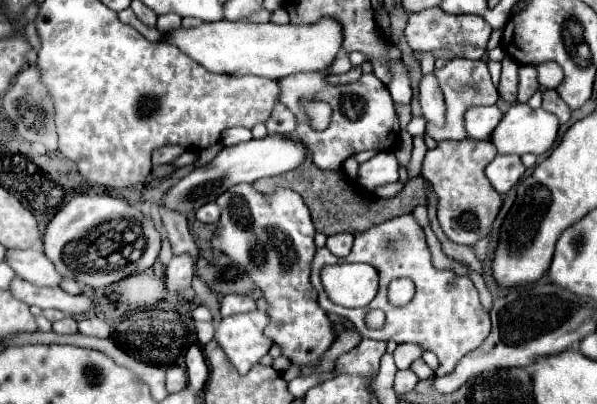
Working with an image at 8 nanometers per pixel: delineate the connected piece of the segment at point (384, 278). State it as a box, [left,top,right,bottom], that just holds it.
[311,215,491,375]

